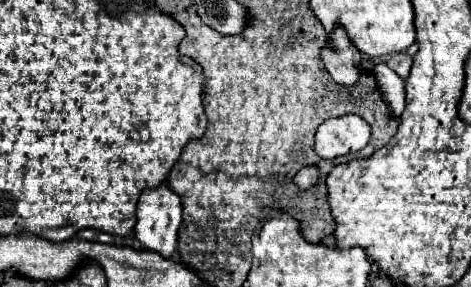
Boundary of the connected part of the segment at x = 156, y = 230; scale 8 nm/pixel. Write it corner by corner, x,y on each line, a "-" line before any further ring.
163,182
159,188
145,190
137,204
137,224
133,230
133,236
141,242
143,250
151,250
161,254
163,258
171,258
177,248
177,230
181,226
181,198
169,190
169,186

